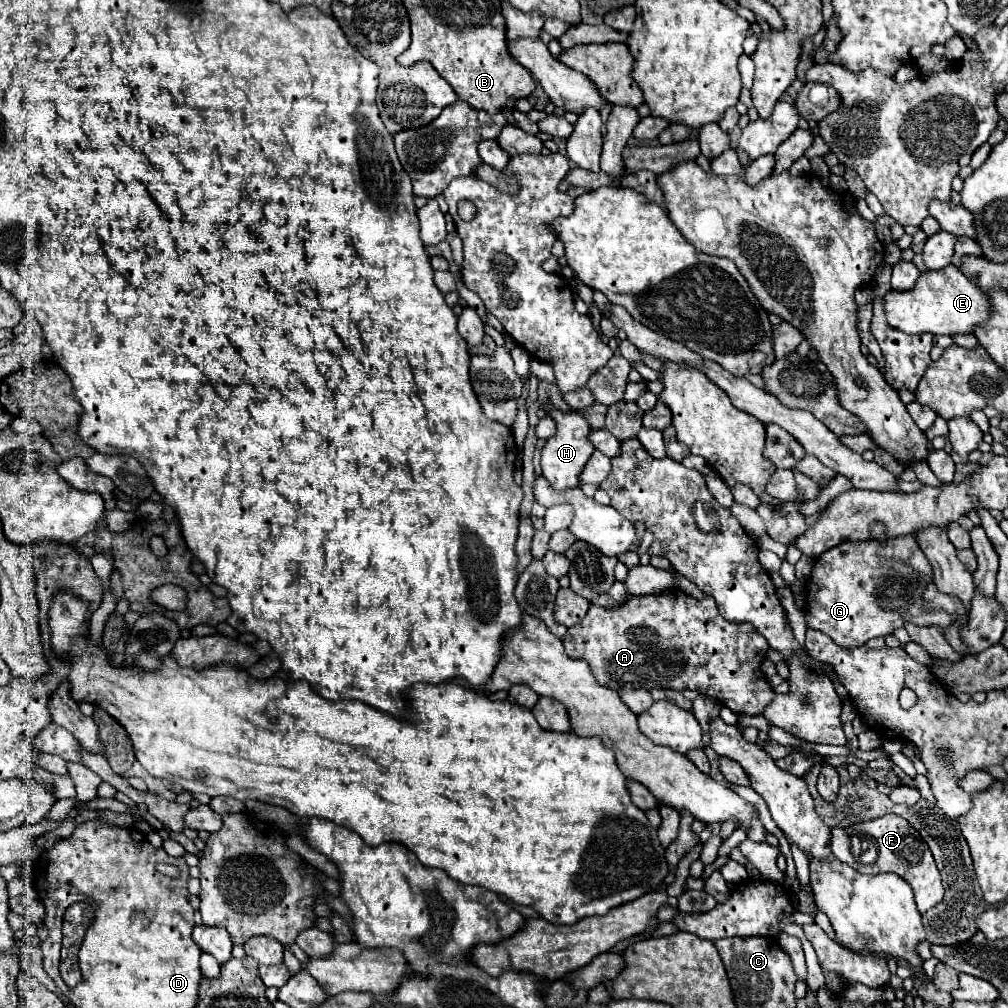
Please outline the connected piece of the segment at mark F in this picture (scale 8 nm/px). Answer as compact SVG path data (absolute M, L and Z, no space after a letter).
M885 815L873 821L855 823L851 827L833 827L831 849L833 855L857 869L859 873L895 873L903 877L915 893L915 903L921 913L929 911L943 899L943 885L935 867L933 855L923 837L899 815Z

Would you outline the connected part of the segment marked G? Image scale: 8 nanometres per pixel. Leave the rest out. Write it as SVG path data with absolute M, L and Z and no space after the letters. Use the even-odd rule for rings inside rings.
M915 535L892 538L885 547L877 541L847 541L817 557L807 579L807 627L827 633L841 647L855 647L867 643L871 637L893 633L903 623L947 627L953 617L945 611L921 611L921 585L917 577L903 563L885 563L885 555L913 561L913 567L931 577L931 567L921 549L915 545Z

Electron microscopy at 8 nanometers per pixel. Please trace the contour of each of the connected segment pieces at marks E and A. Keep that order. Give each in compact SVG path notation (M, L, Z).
M955 265L923 271L917 279L913 291L889 291L885 295L885 311L889 325L899 327L905 333L933 333L933 335L973 335L977 325L985 323L991 315L991 299L969 281Z
M671 589L643 597L627 597L627 601L621 607L613 609L591 605L585 619L567 631L563 645L571 659L587 659L595 679L599 679L601 685L607 685L615 691L695 689L701 695L721 701L731 711L747 715L763 713L765 703L769 703L769 699L773 697L773 689L761 673L761 661L765 659L769 643L757 631L753 631L749 623L735 625L723 619L717 609L717 603L711 597L693 599L681 589Z

